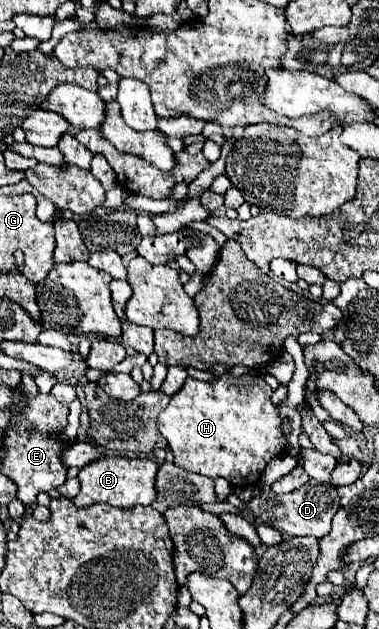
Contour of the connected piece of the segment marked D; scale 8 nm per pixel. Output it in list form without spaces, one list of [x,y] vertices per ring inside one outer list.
[[[310,479],[304,483],[304,487],[286,493],[286,495],[276,495],[276,493],[262,493],[260,497],[252,499],[248,507],[252,507],[252,513],[258,523],[270,525],[286,535],[312,535],[312,537],[324,537],[330,533],[330,523],[336,513],[336,503],[338,503],[338,493],[336,487],[330,483],[320,483]]]

